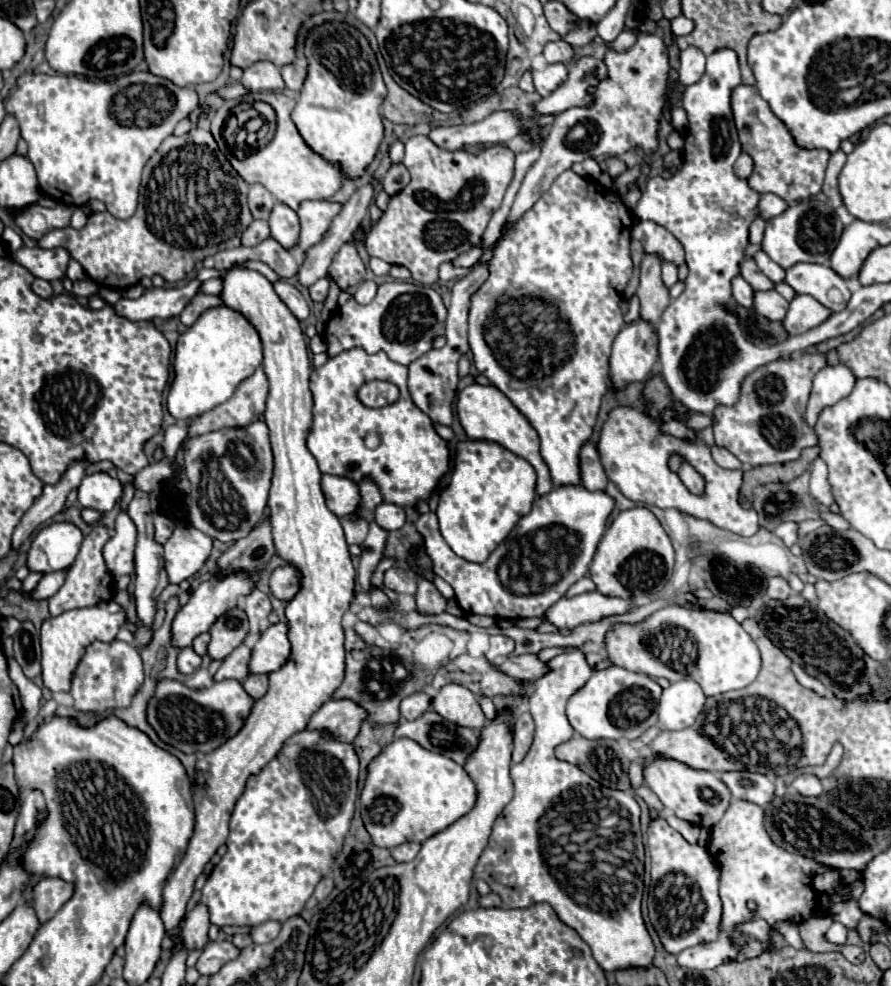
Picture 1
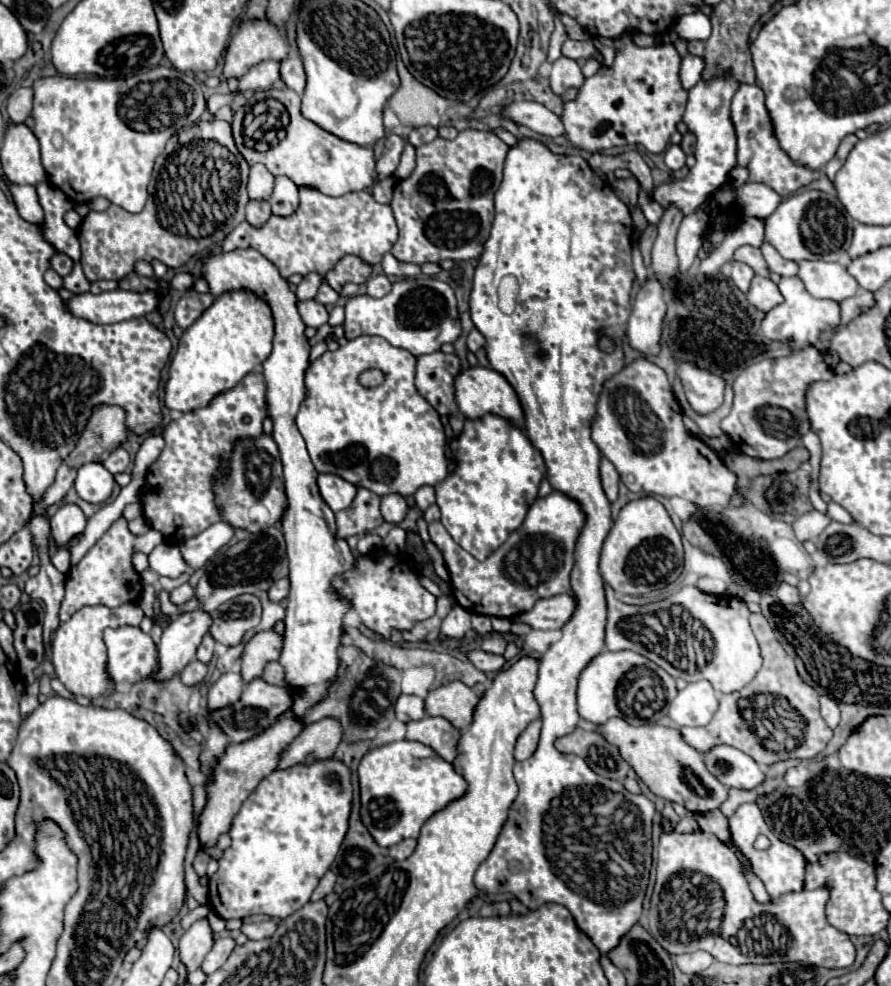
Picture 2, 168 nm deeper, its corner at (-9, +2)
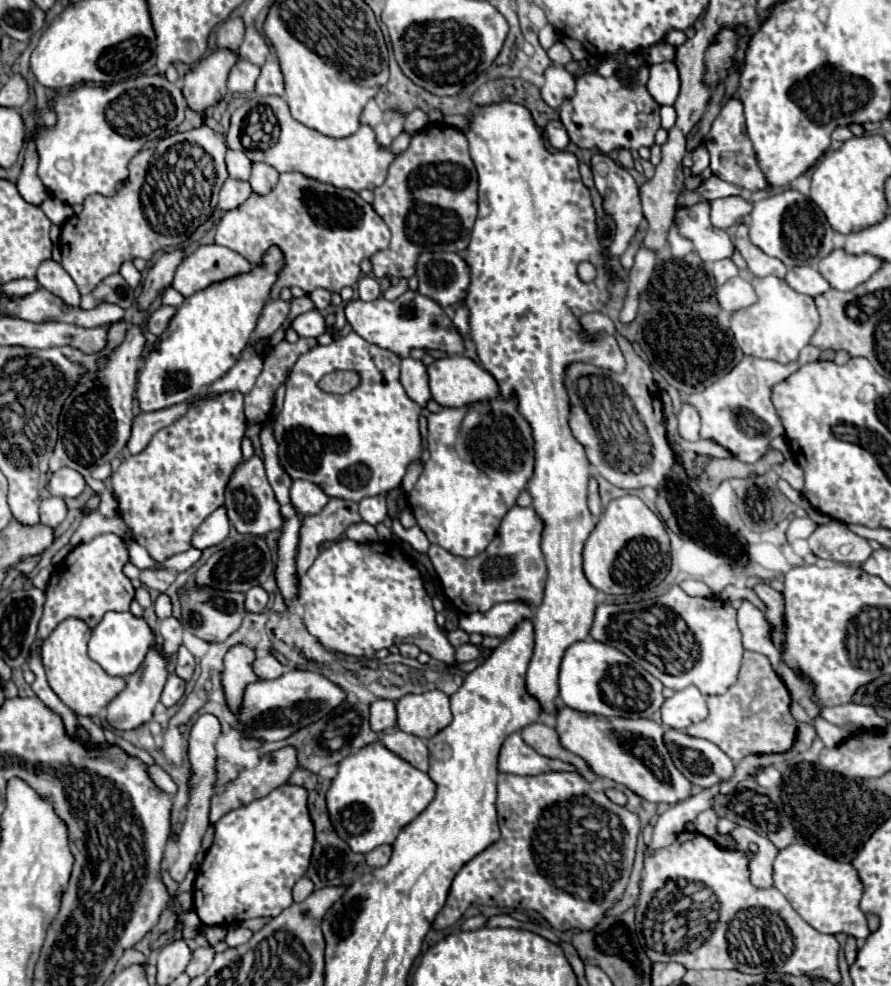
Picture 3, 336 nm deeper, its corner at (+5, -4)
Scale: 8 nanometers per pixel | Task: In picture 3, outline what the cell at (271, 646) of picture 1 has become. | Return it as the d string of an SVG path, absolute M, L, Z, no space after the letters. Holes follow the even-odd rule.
M235 644L225 654L225 668L223 668L223 690L225 700L231 708L231 712L237 712L241 706L241 694L247 684L255 682L257 676L251 670L251 660L255 658L255 652L245 644Z

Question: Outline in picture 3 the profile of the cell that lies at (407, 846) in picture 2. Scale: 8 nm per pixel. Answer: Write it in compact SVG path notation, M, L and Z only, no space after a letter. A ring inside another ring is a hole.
M379 846L379 848L371 850L369 854L365 854L367 864L369 864L369 866L373 866L373 868L385 866L385 864L389 862L389 858L391 858L391 852L393 852L393 848L391 848L391 846Z

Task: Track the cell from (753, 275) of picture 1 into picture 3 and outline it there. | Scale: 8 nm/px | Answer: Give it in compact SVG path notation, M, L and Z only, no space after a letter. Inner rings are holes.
M709 202L679 208L675 214L675 220L679 222L679 232L693 240L695 252L703 262L717 262L723 258L731 260L735 246L727 232L711 226L709 210Z

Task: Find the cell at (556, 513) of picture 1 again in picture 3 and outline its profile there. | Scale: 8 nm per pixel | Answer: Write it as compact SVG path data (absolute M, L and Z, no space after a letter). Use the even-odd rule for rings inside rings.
M513 506L505 514L493 542L479 556L459 558L441 550L441 546L431 546L427 556L433 562L445 596L461 614L487 612L491 606L509 600L523 600L525 604L539 606L547 582L547 566L541 552L543 528L545 524L533 508Z

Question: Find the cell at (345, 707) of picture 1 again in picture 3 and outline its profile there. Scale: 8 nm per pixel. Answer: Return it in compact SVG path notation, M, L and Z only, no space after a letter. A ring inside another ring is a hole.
M285 746L285 748L279 748L275 752L263 754L259 764L253 770L243 770L235 780L225 784L225 788L213 796L209 820L215 824L221 818L221 814L225 814L229 810L235 810L237 806L245 806L245 804L249 804L255 798L263 798L265 794L269 794L269 790L285 784L289 780L289 776L295 772L297 766L299 766L297 764L297 750L293 746Z

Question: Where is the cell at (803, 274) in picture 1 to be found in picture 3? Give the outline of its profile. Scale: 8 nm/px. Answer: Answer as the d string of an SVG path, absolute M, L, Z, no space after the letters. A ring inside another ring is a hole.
M795 266L791 270L787 270L787 276L785 276L785 282L799 294L805 294L805 296L821 296L825 294L831 286L829 282L821 276L819 270L811 268L811 266Z

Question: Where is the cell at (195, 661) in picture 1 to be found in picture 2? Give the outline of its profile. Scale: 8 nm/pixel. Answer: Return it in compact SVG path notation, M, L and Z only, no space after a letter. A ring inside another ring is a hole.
M193 660L185 666L185 670L179 674L179 678L185 686L197 686L205 680L205 674L207 674L207 666L201 664L199 660Z

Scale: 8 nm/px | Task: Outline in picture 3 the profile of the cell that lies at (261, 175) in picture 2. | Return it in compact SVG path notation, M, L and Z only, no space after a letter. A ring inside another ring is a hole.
M227 150L227 158L225 160L227 160L227 170L229 170L231 178L249 182L249 178L251 178L251 160L243 152Z

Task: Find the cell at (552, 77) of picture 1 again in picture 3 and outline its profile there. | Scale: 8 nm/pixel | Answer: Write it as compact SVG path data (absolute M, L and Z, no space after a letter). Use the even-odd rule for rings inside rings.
M555 64L549 66L543 76L545 76L545 84L541 88L541 98L551 108L557 110L561 106L561 102L573 94L575 78L563 66L555 66Z

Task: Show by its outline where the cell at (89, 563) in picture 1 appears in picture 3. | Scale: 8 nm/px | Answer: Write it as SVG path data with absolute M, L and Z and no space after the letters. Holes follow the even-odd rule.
M101 534L91 542L75 546L63 562L59 562L47 584L47 600L43 618L39 622L37 642L41 644L59 622L65 618L81 618L91 628L95 628L107 612L127 612L135 596L131 580L123 574L123 566L129 562L129 548L123 538L117 534Z

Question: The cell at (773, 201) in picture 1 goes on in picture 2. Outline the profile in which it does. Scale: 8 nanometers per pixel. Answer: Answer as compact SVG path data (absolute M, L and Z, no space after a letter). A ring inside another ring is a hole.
M747 182L741 188L737 188L737 204L743 208L747 216L755 218L767 218L781 202L781 196L773 190L767 188L765 184L753 184Z

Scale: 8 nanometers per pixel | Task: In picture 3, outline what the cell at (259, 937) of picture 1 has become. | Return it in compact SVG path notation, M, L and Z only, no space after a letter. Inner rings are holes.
M237 926L237 928L233 928L233 930L227 932L225 942L227 942L227 946L241 946L241 944L245 944L251 936L253 936L251 930L247 930L247 928L243 928L243 926Z

